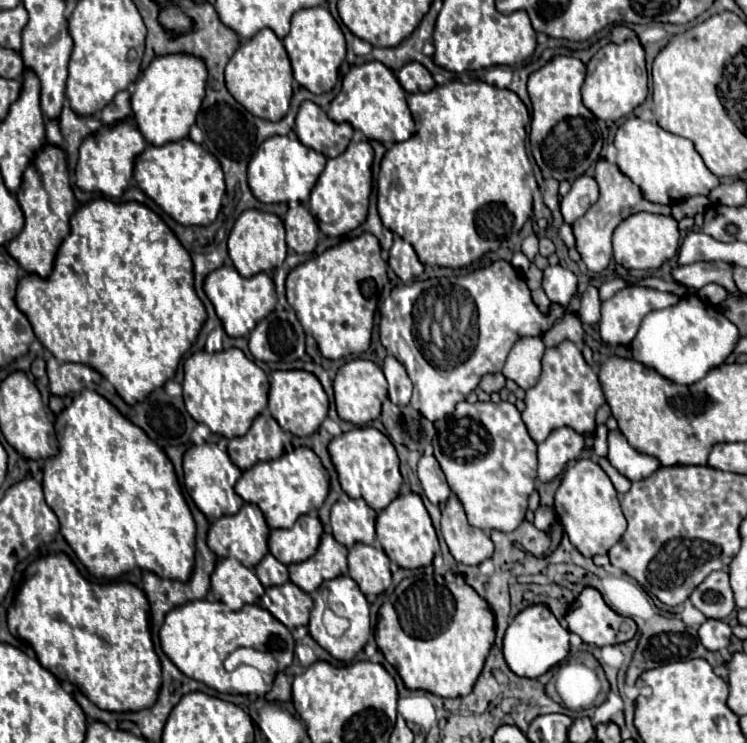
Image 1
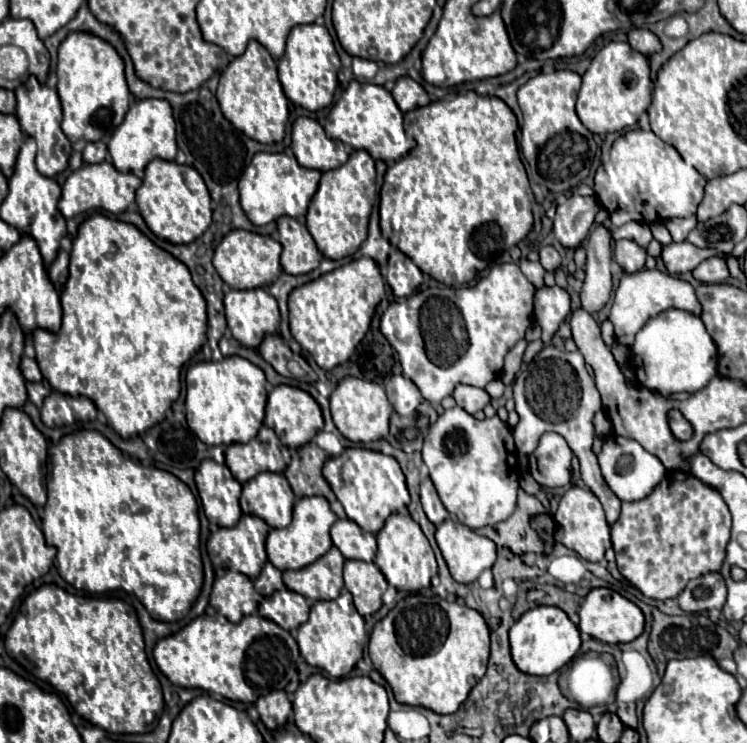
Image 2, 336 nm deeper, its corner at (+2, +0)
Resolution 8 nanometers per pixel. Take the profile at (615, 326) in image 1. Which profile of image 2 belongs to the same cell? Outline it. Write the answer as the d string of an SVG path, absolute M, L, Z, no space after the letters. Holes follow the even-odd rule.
M644 269L638 273L626 275L616 289L612 309L610 309L610 321L614 325L616 341L630 349L634 345L634 335L646 325L646 321L660 315L666 309L682 309L682 311L688 311L694 315L702 313L702 305L698 303L694 287L690 283L664 275L658 269L654 269L654 271Z

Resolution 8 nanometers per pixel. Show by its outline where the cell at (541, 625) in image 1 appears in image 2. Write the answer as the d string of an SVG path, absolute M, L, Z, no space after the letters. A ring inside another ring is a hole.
M540 605L526 611L510 629L510 649L516 667L528 675L550 675L564 667L580 649L580 631L558 607Z

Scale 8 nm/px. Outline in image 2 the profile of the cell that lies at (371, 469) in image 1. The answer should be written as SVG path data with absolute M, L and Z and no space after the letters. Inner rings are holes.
M344 449L342 455L326 461L326 481L342 503L348 519L358 523L368 533L378 533L390 513L406 511L410 493L406 487L404 473L394 457L370 451L370 449Z

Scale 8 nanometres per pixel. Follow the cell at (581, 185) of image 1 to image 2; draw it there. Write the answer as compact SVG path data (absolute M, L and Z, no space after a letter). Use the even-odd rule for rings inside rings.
M572 195L566 203L558 205L556 209L556 217L554 217L556 239L568 249L580 247L582 241L588 237L594 217L600 209L602 207L598 199Z

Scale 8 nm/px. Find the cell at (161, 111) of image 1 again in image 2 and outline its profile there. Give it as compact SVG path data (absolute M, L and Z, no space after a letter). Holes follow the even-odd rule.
M142 99L134 101L130 111L126 113L126 119L122 125L114 131L110 143L108 143L108 153L112 159L112 165L120 173L144 173L144 167L152 159L164 159L164 161L174 161L176 157L176 123L172 117L172 107L162 101L162 99Z

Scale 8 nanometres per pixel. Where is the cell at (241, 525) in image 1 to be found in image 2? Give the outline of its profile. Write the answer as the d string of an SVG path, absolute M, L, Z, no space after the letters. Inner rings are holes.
M244 515L238 525L230 527L230 529L218 529L210 535L206 547L208 547L208 555L214 563L214 567L222 567L222 569L232 569L238 573L244 573L246 577L250 577L252 581L260 575L264 563L268 561L266 557L266 549L264 549L264 541L268 535L270 527L254 515Z

